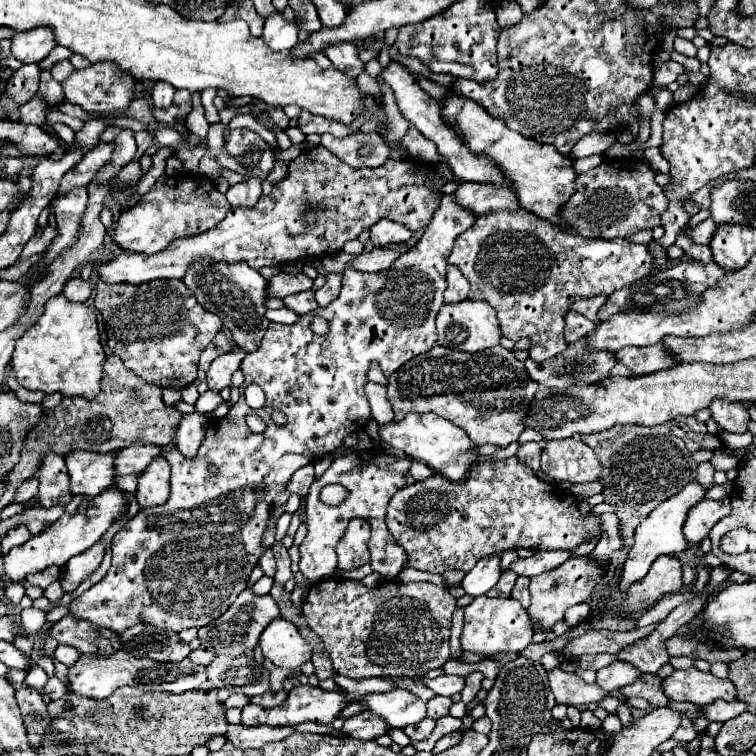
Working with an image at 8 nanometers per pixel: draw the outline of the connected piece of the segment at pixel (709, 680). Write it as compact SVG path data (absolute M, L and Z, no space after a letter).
M676 669L670 677L662 681L662 689L672 701L690 701L696 707L704 707L716 699L734 701L736 687L730 679L718 679L712 673L690 669Z

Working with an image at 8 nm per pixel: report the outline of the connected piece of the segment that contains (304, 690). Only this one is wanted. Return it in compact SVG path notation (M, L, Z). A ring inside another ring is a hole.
M298 685L294 687L286 701L274 709L262 709L254 703L246 705L242 709L242 725L244 727L254 727L254 725L298 725L298 723L304 723L304 721L314 721L314 723L332 723L334 719L340 717L342 709L346 707L348 703L342 703L342 693L340 691L324 691L320 687L310 687L310 685Z

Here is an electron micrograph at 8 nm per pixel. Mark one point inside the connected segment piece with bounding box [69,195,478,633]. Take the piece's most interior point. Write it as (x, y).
(182, 564)

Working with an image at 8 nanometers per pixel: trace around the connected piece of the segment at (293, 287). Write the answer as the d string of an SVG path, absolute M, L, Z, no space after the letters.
M282 271L266 281L266 291L270 291L270 297L286 297L308 289L312 289L312 279L308 279L304 273L292 275Z

